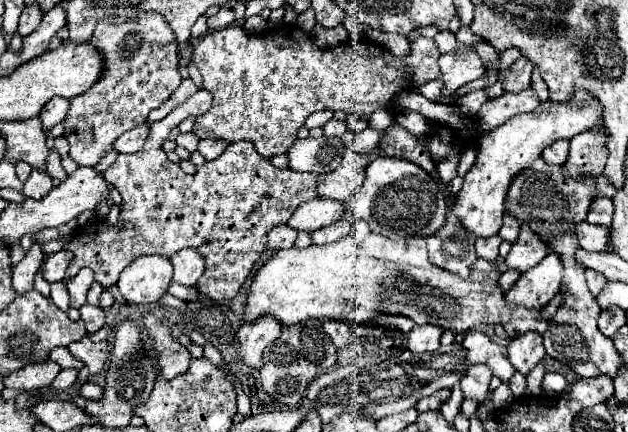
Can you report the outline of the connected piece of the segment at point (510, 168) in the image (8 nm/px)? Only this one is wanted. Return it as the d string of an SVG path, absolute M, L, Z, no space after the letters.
M591 100L591 104L545 102L539 104L533 112L519 114L507 120L507 124L481 134L477 138L477 160L473 168L465 174L465 182L459 192L459 198L455 198L451 206L455 216L475 236L483 236L483 238L495 236L503 224L505 196L513 178L519 176L525 168L531 168L533 160L539 158L549 144L557 140L571 140L579 132L585 132L595 124L603 124L601 112L603 106L599 100Z

